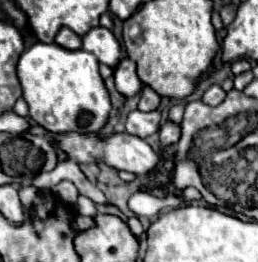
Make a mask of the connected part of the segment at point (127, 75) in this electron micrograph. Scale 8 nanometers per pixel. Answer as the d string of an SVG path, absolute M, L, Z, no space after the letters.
M124 57L120 65L114 69L114 79L116 79L116 89L124 97L134 97L138 91L142 91L142 81L136 75L136 63L128 57Z

